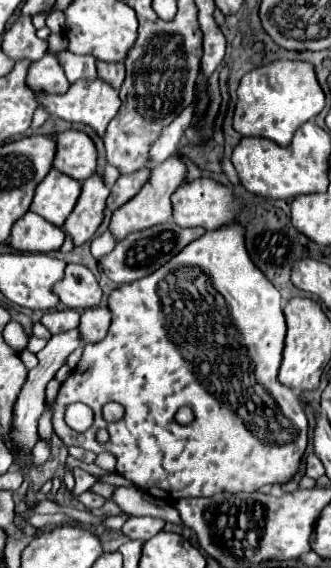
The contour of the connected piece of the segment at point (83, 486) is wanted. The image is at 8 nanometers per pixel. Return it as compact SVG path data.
M74 468L74 470L72 470L72 474L74 474L74 478L76 478L76 486L74 486L74 490L72 490L72 494L74 494L74 496L84 494L84 492L86 492L86 490L90 490L90 488L92 488L92 484L96 482L96 478L94 478L92 474L88 474L86 470Z

